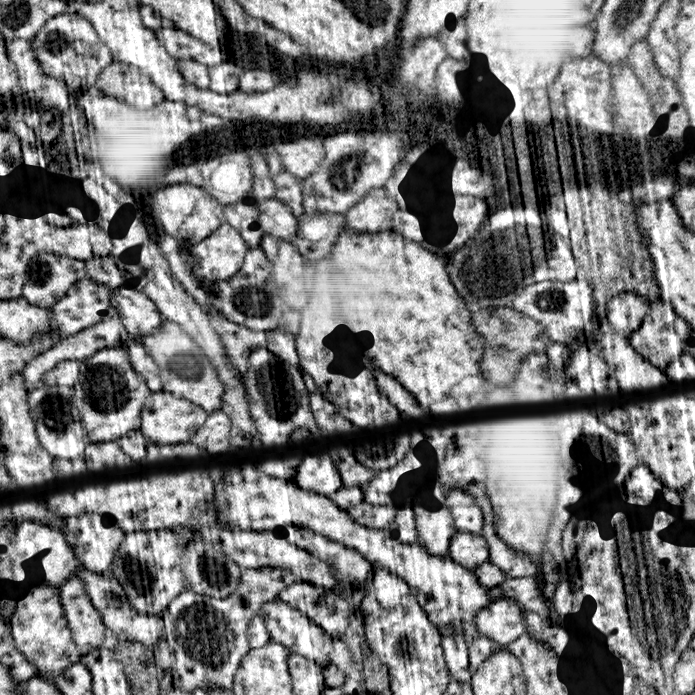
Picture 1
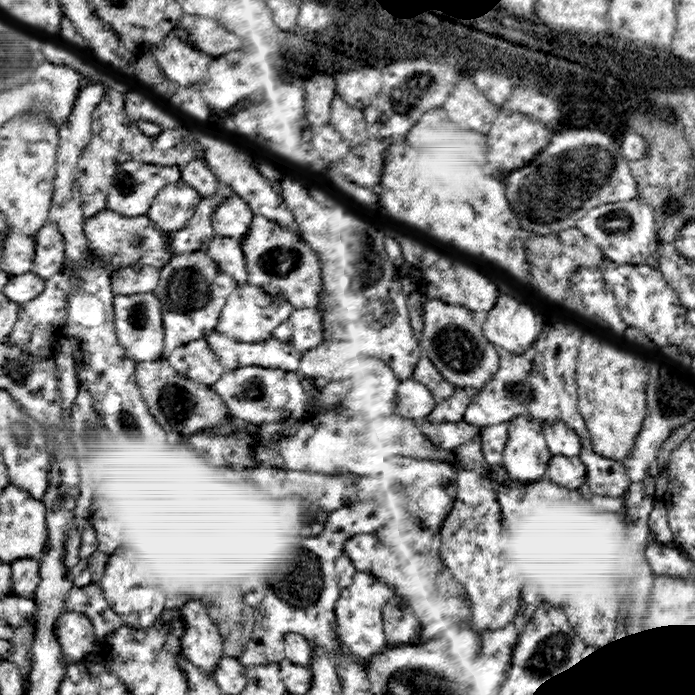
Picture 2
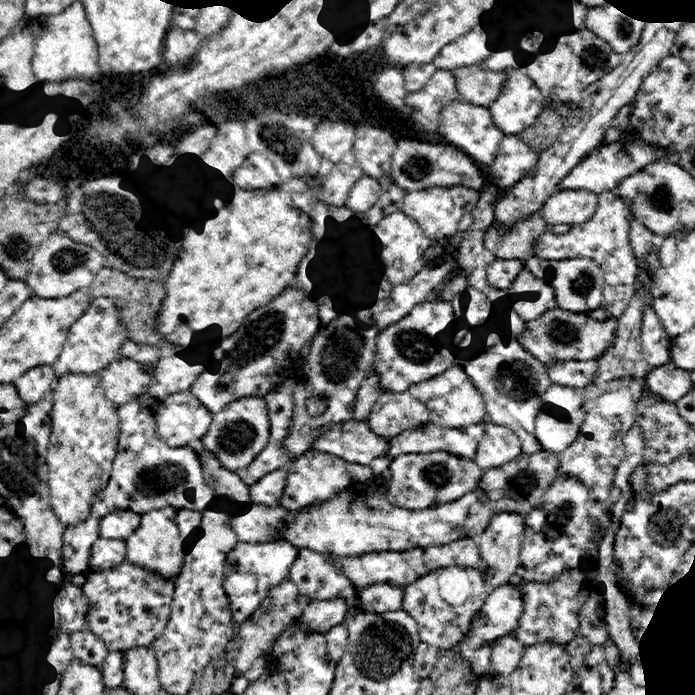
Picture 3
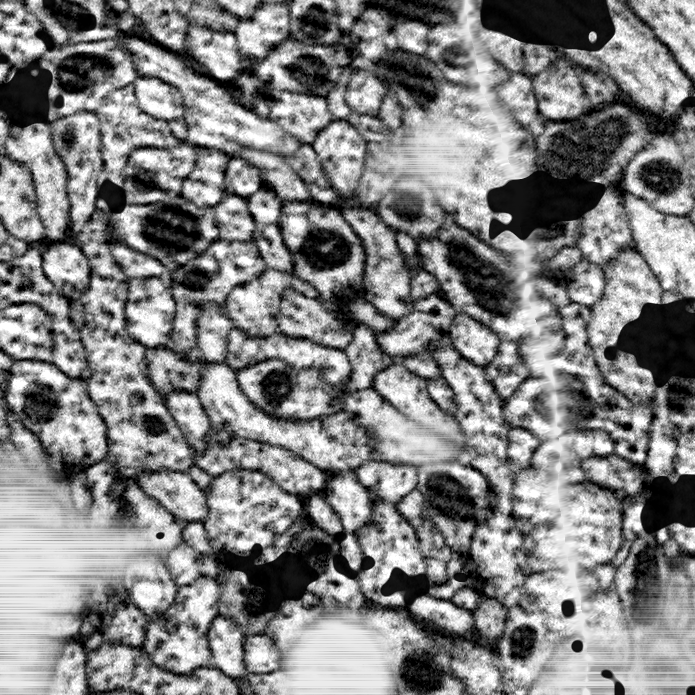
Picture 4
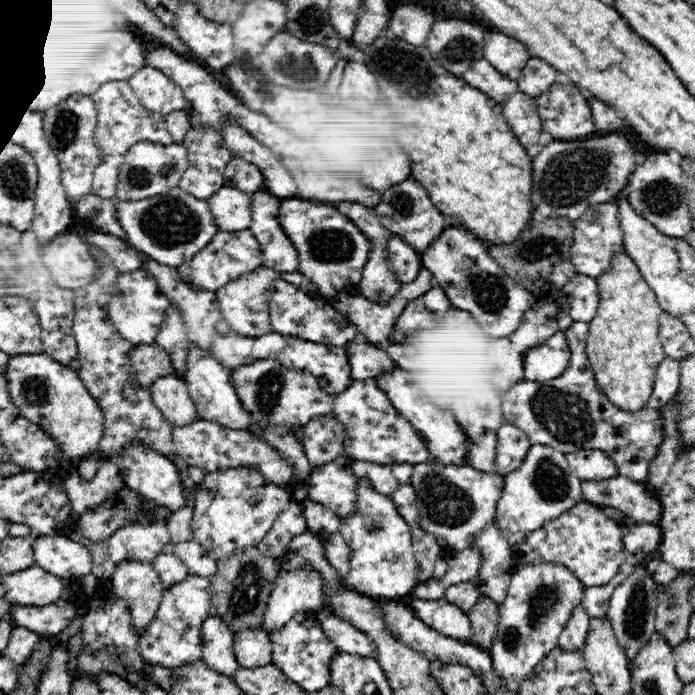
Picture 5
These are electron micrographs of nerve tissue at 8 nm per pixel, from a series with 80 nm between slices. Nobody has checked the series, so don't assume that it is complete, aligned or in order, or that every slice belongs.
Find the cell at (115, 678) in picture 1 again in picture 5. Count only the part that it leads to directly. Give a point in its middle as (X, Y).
(217, 639)

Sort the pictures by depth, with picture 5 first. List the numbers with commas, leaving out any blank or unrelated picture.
5, 4, 3, 2, 1

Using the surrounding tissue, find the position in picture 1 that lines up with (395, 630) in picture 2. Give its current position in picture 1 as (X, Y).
(310, 691)

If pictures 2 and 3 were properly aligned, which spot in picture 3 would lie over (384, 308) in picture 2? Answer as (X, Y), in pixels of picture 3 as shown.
(314, 403)

